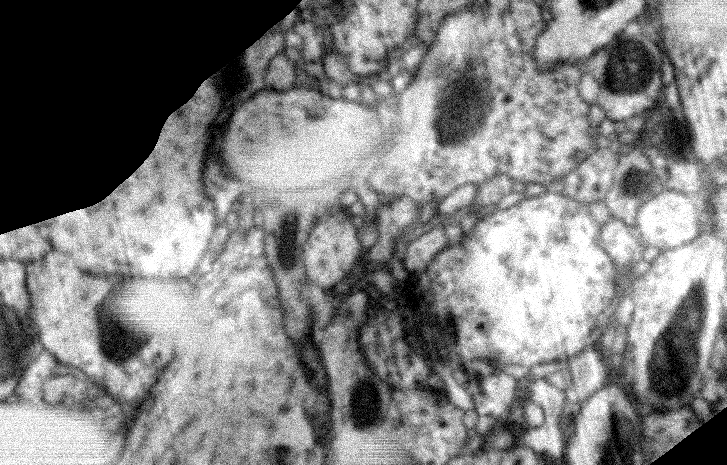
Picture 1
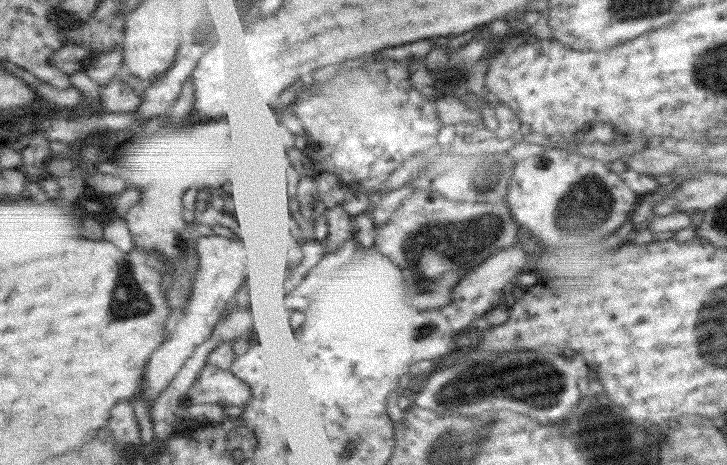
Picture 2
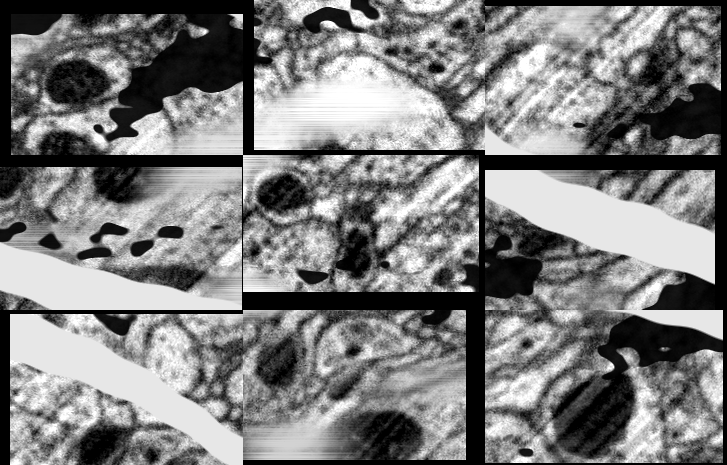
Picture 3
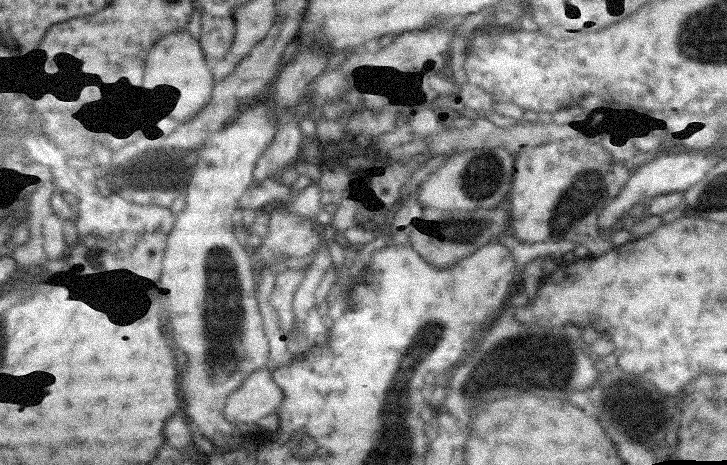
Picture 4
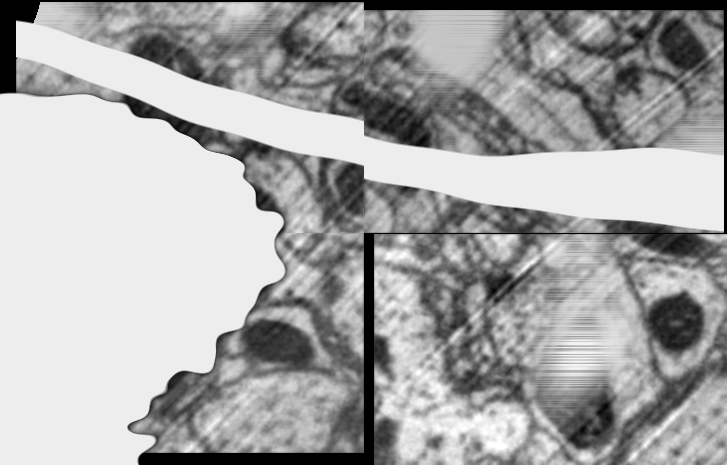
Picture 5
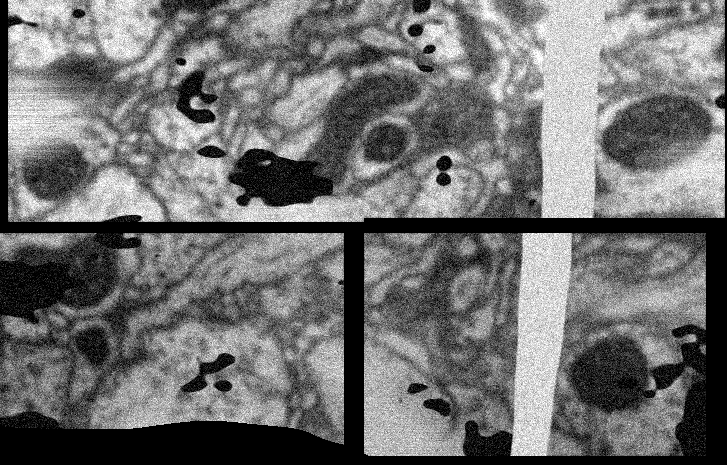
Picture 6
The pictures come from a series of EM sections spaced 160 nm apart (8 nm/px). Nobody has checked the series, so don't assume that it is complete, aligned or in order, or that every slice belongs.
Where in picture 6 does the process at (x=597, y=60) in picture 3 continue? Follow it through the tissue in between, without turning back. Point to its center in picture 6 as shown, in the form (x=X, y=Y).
(x=310, y=93)

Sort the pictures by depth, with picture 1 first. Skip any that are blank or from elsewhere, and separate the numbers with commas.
1, 3, 6, 5, 4, 2

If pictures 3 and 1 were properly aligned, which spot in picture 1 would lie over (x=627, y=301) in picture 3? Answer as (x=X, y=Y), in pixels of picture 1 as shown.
(x=344, y=260)

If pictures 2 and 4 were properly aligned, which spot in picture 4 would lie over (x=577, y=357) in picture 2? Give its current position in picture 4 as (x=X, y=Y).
(x=604, y=339)

